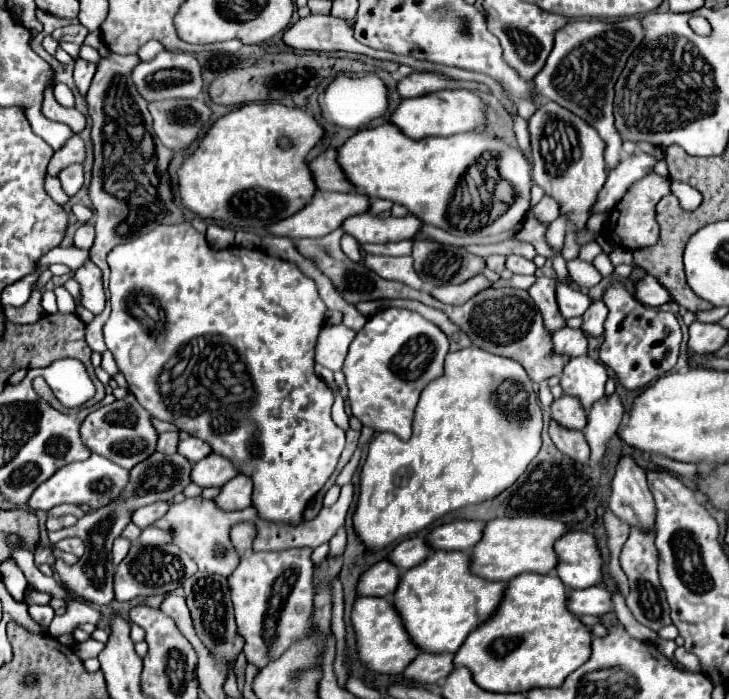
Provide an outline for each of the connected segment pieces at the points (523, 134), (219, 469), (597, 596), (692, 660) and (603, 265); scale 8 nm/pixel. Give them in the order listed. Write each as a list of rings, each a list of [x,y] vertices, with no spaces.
[[[514,114],[512,120],[514,120],[514,132],[516,132],[516,138],[518,138],[518,144],[520,144],[520,148],[522,148],[524,152],[528,152],[528,148],[530,148],[530,138],[528,138],[526,122],[524,122],[518,114]]]
[[[210,454],[194,464],[192,468],[192,482],[196,482],[202,488],[208,486],[224,486],[228,480],[236,476],[236,468],[230,460],[226,460],[220,454]]]
[[[594,586],[594,588],[586,588],[586,590],[572,590],[568,596],[568,608],[570,608],[570,612],[574,612],[578,616],[582,616],[582,614],[604,616],[604,614],[614,612],[610,592],[602,586]]]
[[[676,648],[674,658],[676,658],[680,664],[688,666],[692,672],[700,672],[700,660],[698,660],[692,652],[688,652],[686,648]]]
[[[602,252],[600,256],[596,256],[592,264],[594,264],[594,268],[596,268],[602,276],[610,276],[610,274],[614,272],[614,266],[612,266],[612,262],[610,262],[608,254],[604,254],[604,252]]]

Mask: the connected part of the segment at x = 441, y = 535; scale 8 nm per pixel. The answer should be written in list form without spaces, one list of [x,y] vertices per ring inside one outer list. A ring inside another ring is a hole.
[[[454,520],[432,530],[428,544],[434,550],[472,550],[484,532],[486,522],[480,520]]]

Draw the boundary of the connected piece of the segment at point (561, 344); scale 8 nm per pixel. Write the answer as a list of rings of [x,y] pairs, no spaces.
[[[560,328],[552,334],[556,354],[568,354],[568,356],[584,356],[588,352],[588,340],[582,334],[582,330],[574,328]]]

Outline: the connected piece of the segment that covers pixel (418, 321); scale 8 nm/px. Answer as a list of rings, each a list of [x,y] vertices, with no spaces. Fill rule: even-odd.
[[[386,308],[368,318],[366,326],[350,344],[344,362],[348,398],[352,414],[376,432],[392,432],[398,426],[398,438],[408,440],[412,434],[412,416],[426,384],[442,374],[448,338],[420,314],[402,308]]]

